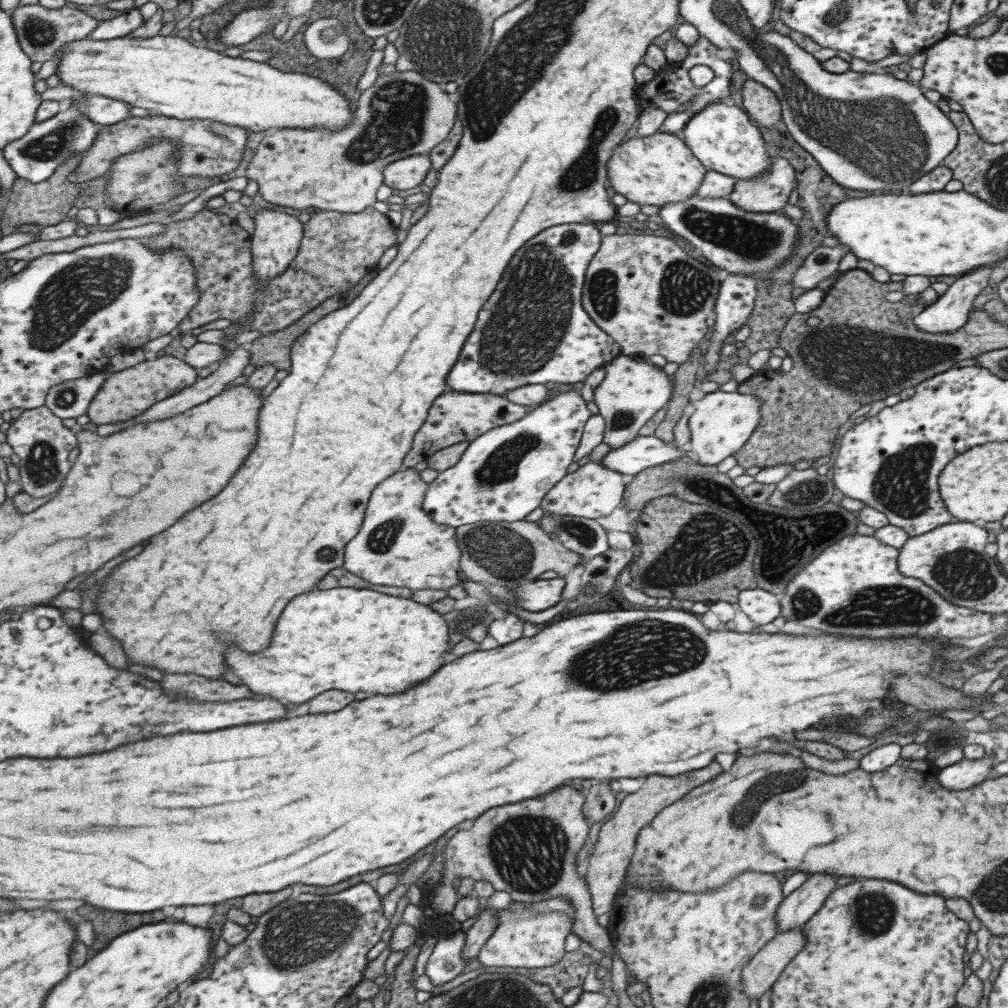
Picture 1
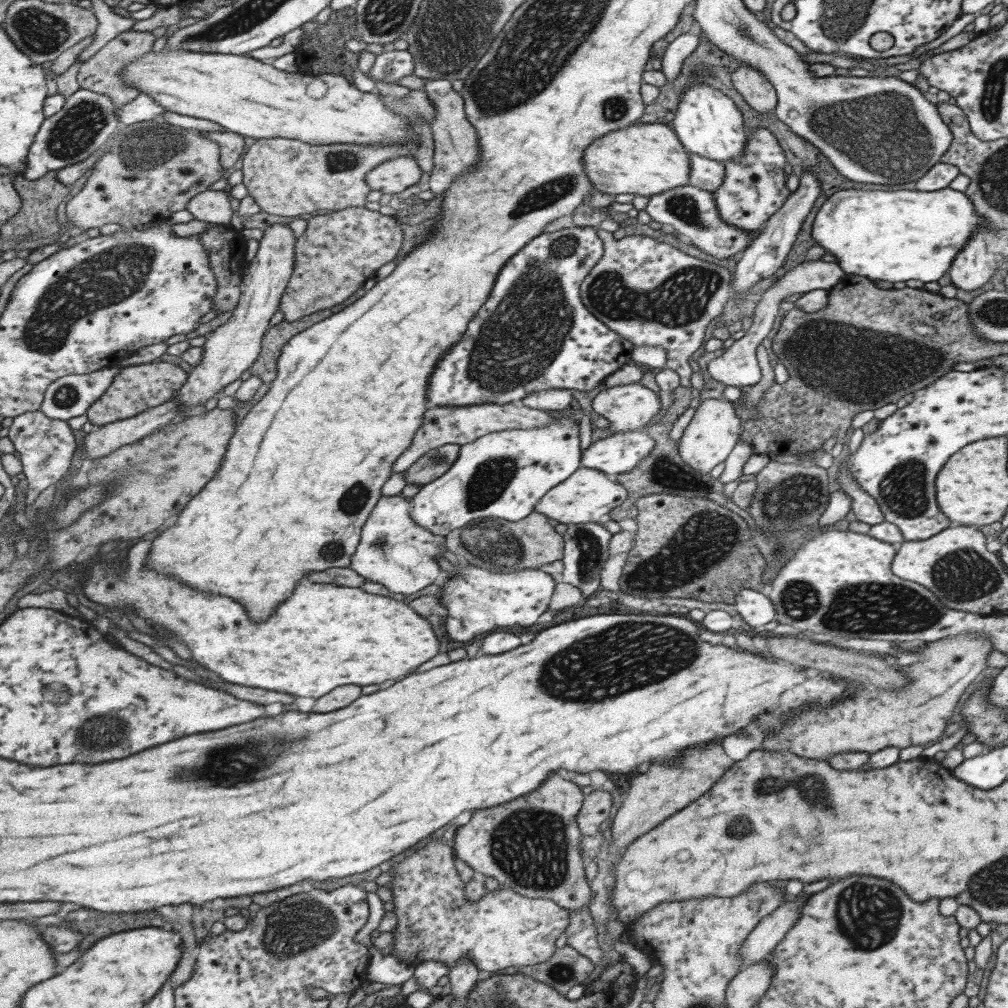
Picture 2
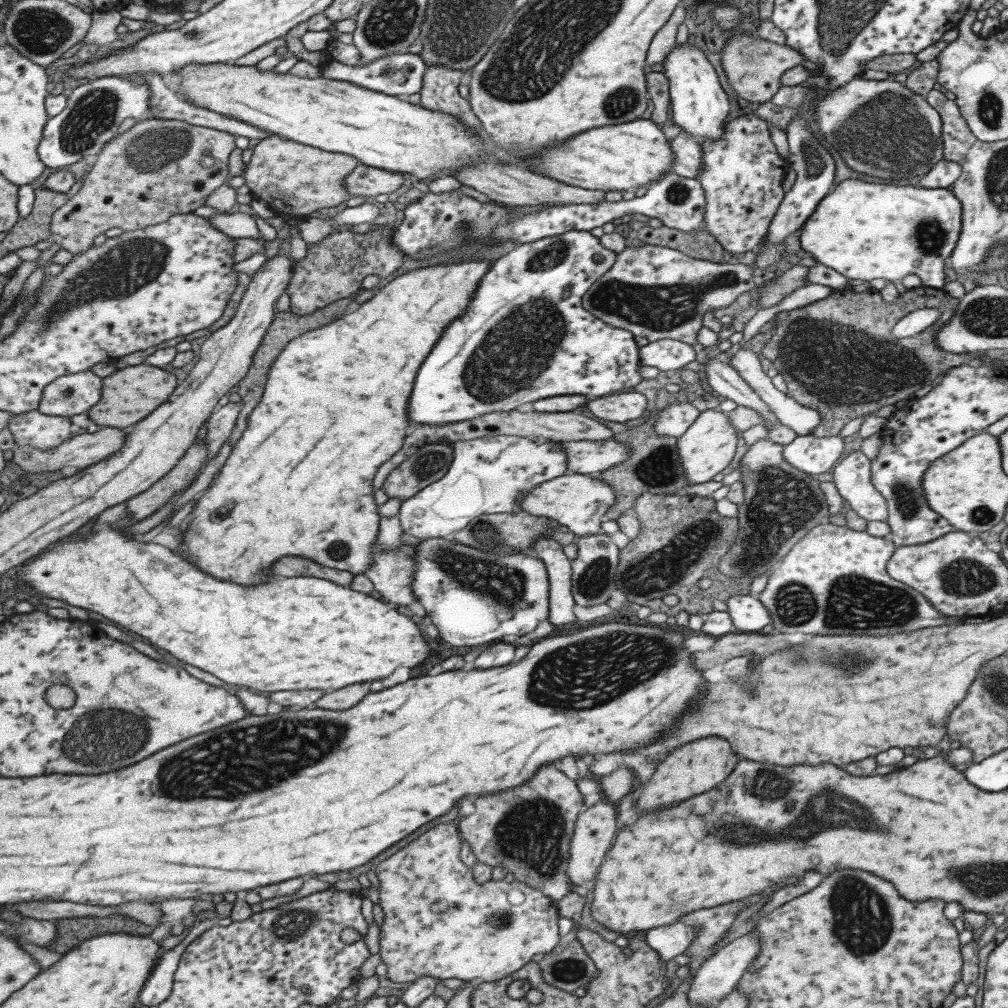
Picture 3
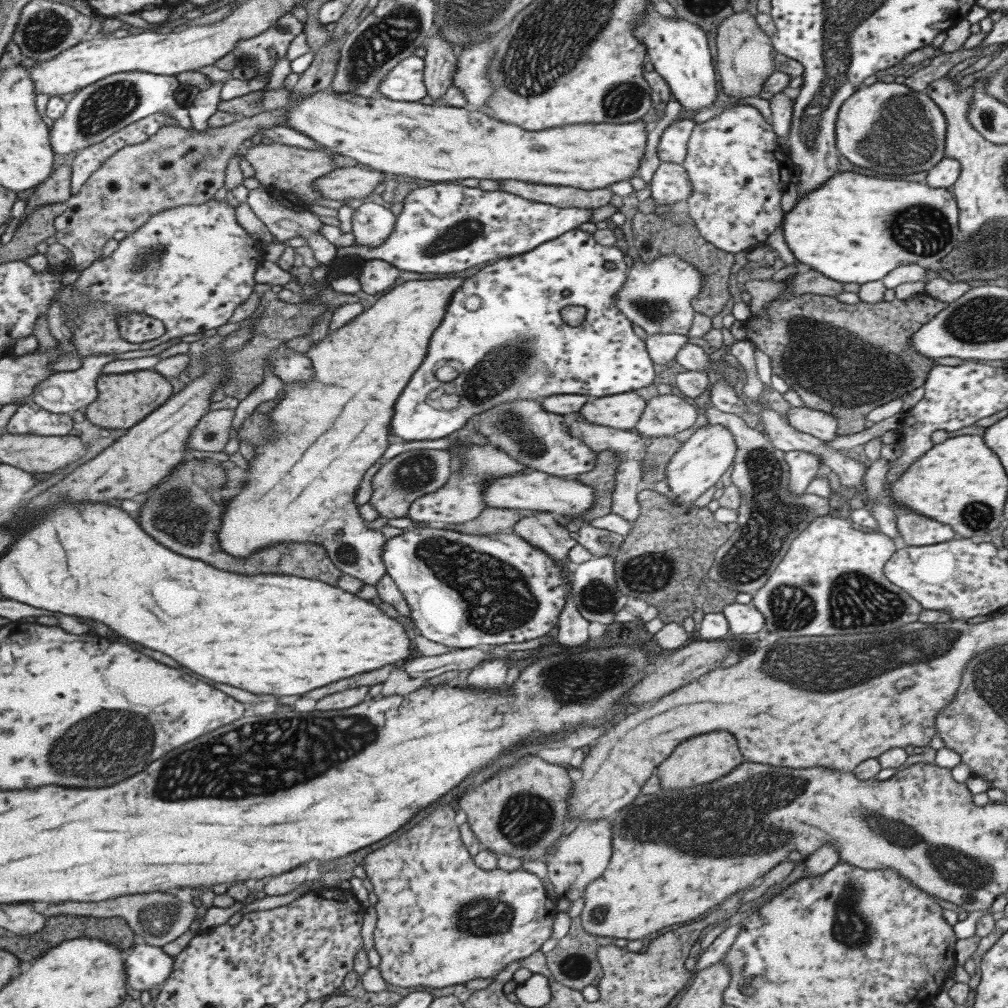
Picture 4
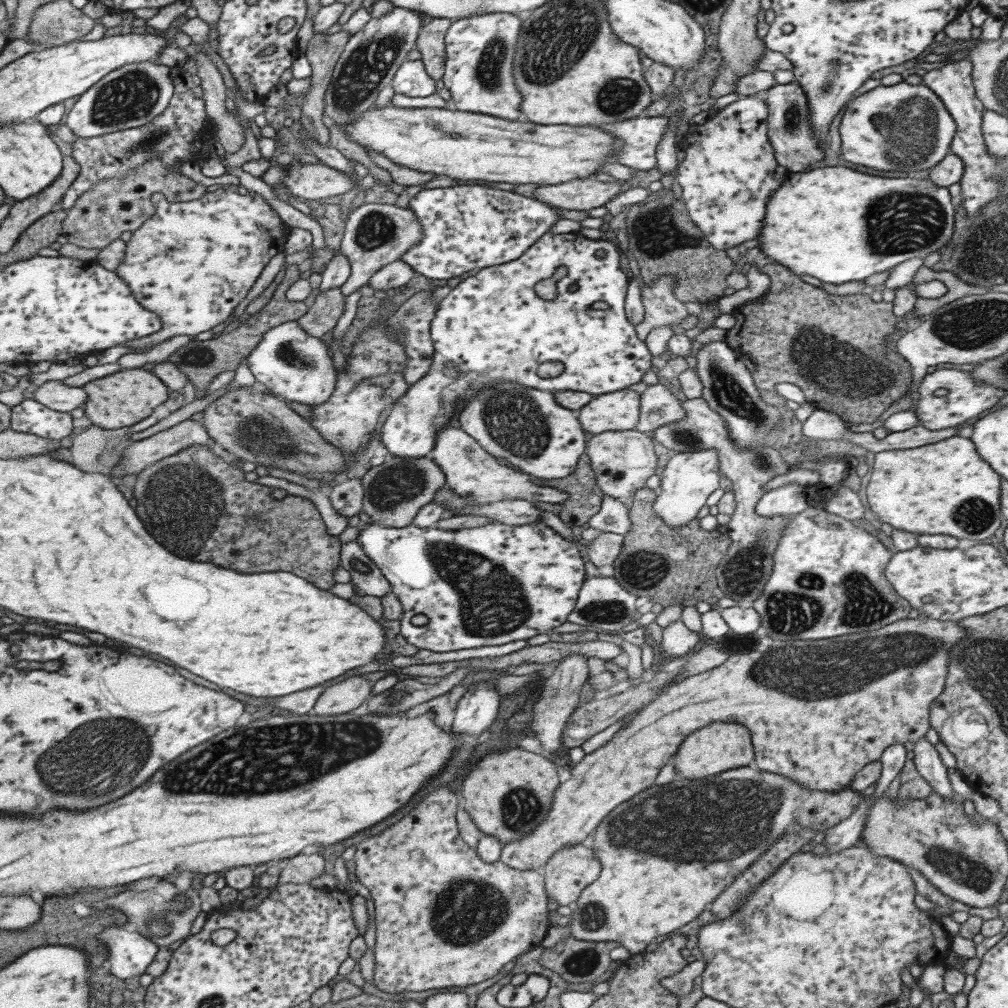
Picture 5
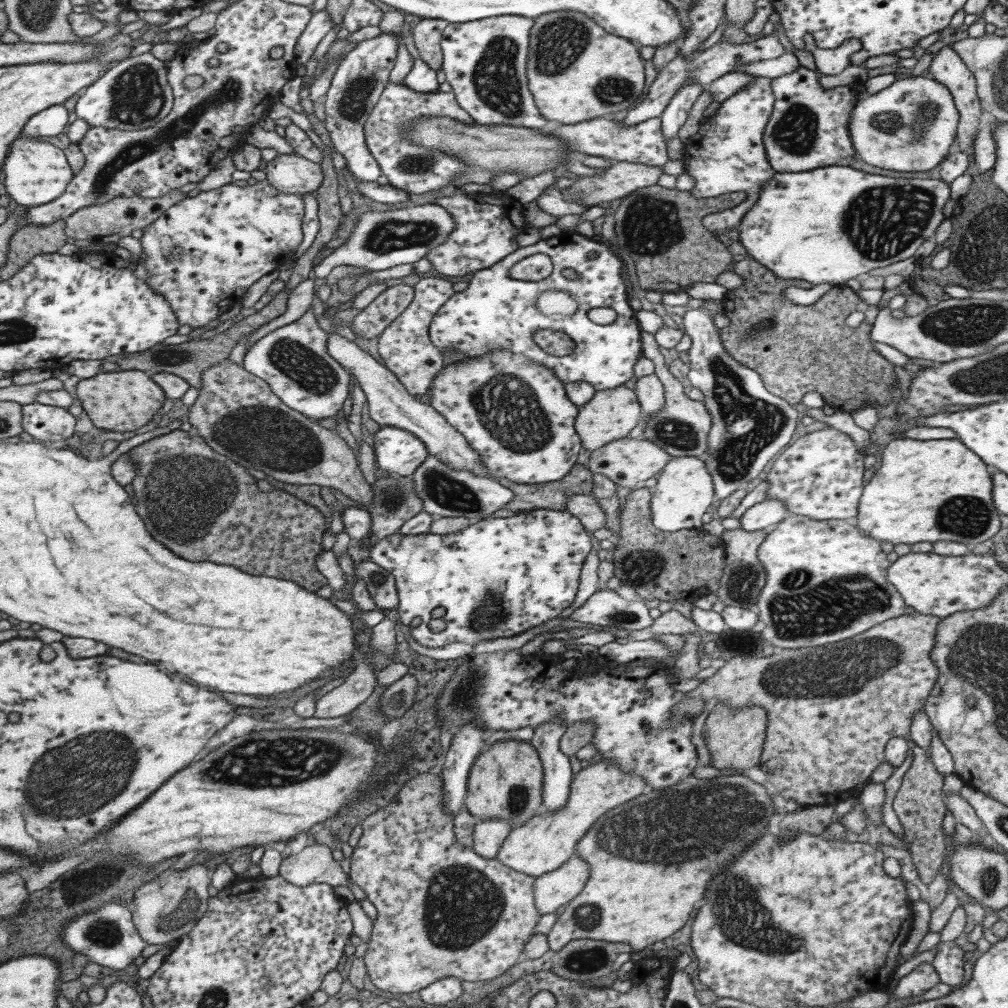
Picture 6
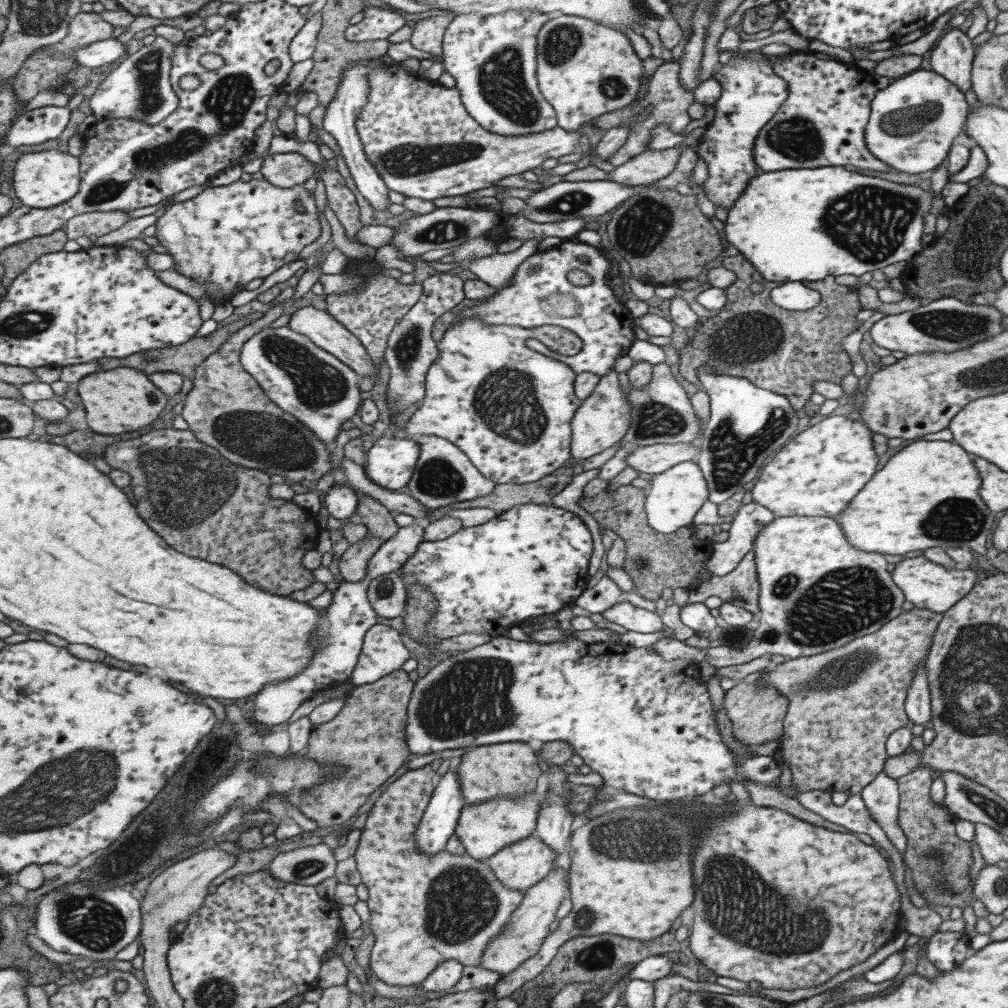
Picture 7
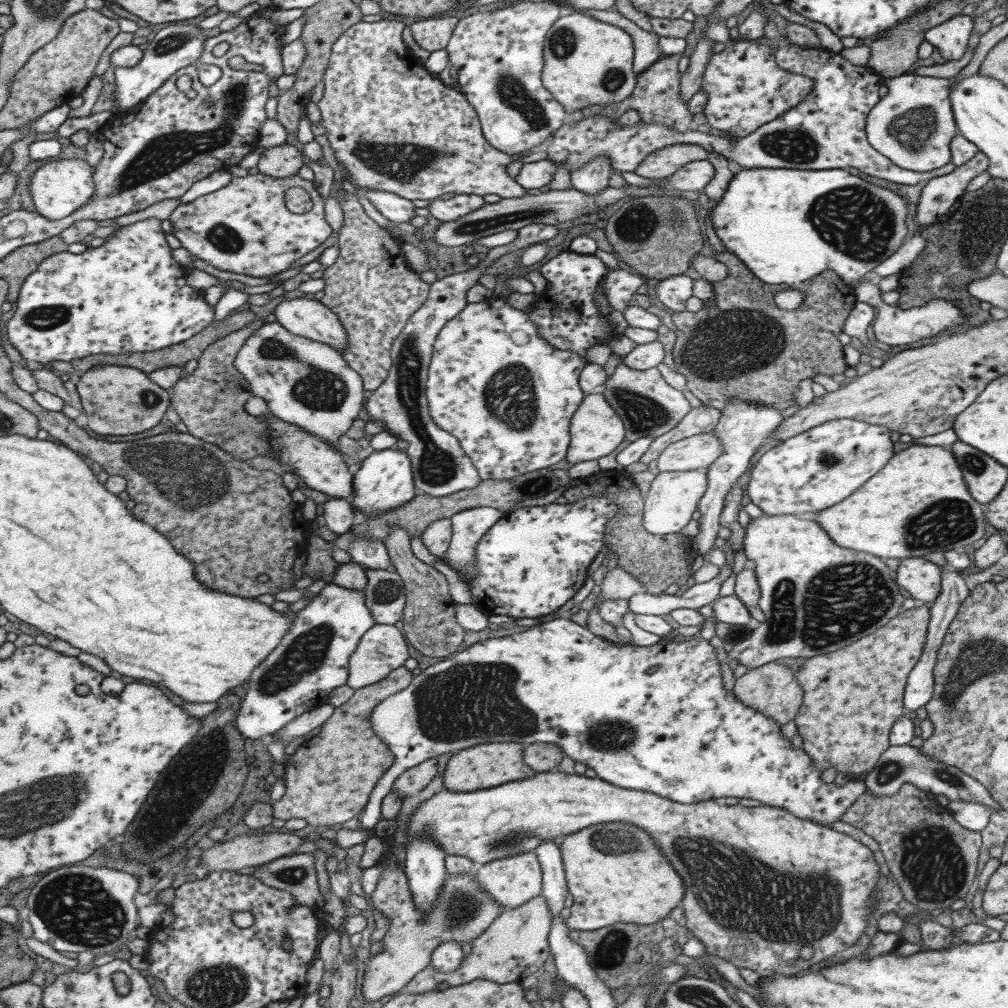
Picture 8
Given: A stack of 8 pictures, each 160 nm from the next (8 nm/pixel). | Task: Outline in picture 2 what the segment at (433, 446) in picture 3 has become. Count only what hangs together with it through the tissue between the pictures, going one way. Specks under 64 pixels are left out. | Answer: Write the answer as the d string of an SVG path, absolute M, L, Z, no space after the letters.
M441 445L419 456L419 459L404 470L407 483L423 486L439 478L457 459L459 445Z

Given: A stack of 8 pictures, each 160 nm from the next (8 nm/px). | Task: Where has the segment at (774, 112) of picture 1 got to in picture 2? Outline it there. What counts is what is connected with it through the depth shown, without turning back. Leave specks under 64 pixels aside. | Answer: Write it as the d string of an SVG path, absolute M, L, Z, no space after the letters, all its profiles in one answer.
M739 62L739 64L730 76L734 89L753 110L759 113L773 111L776 107L776 94L773 85L762 75L762 72L755 70L749 64L743 62Z

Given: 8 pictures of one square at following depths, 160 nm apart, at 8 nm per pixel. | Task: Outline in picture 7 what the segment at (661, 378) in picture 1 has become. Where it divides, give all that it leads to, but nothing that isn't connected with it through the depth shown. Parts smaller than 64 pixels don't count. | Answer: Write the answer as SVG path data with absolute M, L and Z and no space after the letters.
M610 370L600 377L591 394L575 409L570 420L570 456L588 459L593 455L606 454L622 440L630 421L627 395L617 383L617 373Z

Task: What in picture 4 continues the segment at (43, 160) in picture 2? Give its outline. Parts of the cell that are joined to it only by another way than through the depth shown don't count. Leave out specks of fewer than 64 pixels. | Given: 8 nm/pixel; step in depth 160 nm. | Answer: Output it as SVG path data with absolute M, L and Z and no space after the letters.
M118 72L106 76L75 92L66 104L64 113L51 125L51 147L54 153L65 156L90 147L111 136L120 128L136 120L162 112L166 117L175 119L179 127L193 129L188 116L188 108L177 104L174 92L180 83L175 75L151 74L150 72Z

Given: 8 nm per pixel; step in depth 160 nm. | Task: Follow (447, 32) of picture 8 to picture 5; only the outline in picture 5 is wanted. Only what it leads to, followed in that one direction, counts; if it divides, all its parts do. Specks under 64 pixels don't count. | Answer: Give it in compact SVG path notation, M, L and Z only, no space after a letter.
M432 18L419 29L414 48L421 54L429 78L439 80L443 76L446 52L443 37L447 27L452 23L449 19Z

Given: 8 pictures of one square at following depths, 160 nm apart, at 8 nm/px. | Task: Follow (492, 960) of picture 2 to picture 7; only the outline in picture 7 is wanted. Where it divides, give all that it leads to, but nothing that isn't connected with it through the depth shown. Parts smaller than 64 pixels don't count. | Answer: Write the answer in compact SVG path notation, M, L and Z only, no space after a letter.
M427 764L417 769L409 769L391 782L367 814L352 855L361 884L368 892L368 923L373 936L368 966L381 982L388 985L420 984L436 966L446 960L456 960L462 966L477 968L485 945L502 931L511 913L519 906L524 893L505 887L496 880L487 865L468 854L452 855L445 848L436 852L436 855L418 851L414 841L415 829L438 779L437 773Z

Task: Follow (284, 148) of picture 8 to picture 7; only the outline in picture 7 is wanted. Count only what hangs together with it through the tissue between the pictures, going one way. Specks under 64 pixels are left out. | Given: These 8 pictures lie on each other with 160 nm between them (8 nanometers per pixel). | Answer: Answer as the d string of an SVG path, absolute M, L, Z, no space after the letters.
M297 152L273 153L262 160L259 172L277 188L292 188L311 177L313 165Z

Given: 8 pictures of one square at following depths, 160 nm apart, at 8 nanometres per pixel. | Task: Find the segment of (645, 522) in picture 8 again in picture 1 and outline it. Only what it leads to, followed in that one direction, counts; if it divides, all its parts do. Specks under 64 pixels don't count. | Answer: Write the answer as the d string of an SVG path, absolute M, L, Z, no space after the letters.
M717 389L692 403L693 413L688 416L690 439L687 444L688 460L699 466L715 466L727 456L732 456L750 437L760 419L762 400L735 392Z

